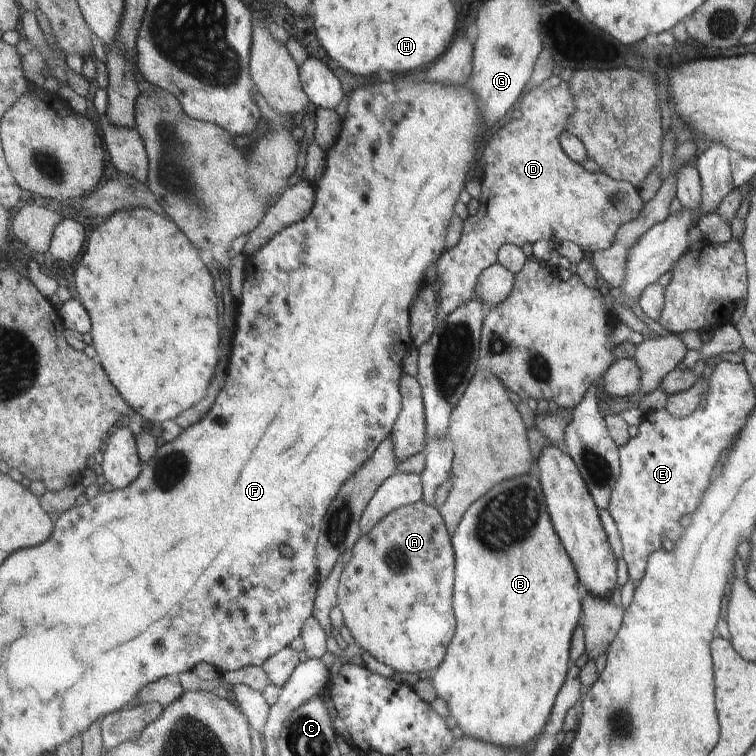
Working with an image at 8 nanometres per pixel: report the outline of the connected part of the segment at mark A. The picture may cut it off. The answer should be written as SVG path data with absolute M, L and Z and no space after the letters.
M423 501L407 506L402 506L388 514L367 536L361 536L356 545L352 548L354 552L352 561L348 567L341 572L337 590L337 605L343 611L344 622L357 645L360 645L373 658L393 668L395 672L418 672L432 673L437 670L446 659L449 644L455 638L458 628L458 620L454 613L454 588L456 583L456 554L452 536L440 510L432 507Z

